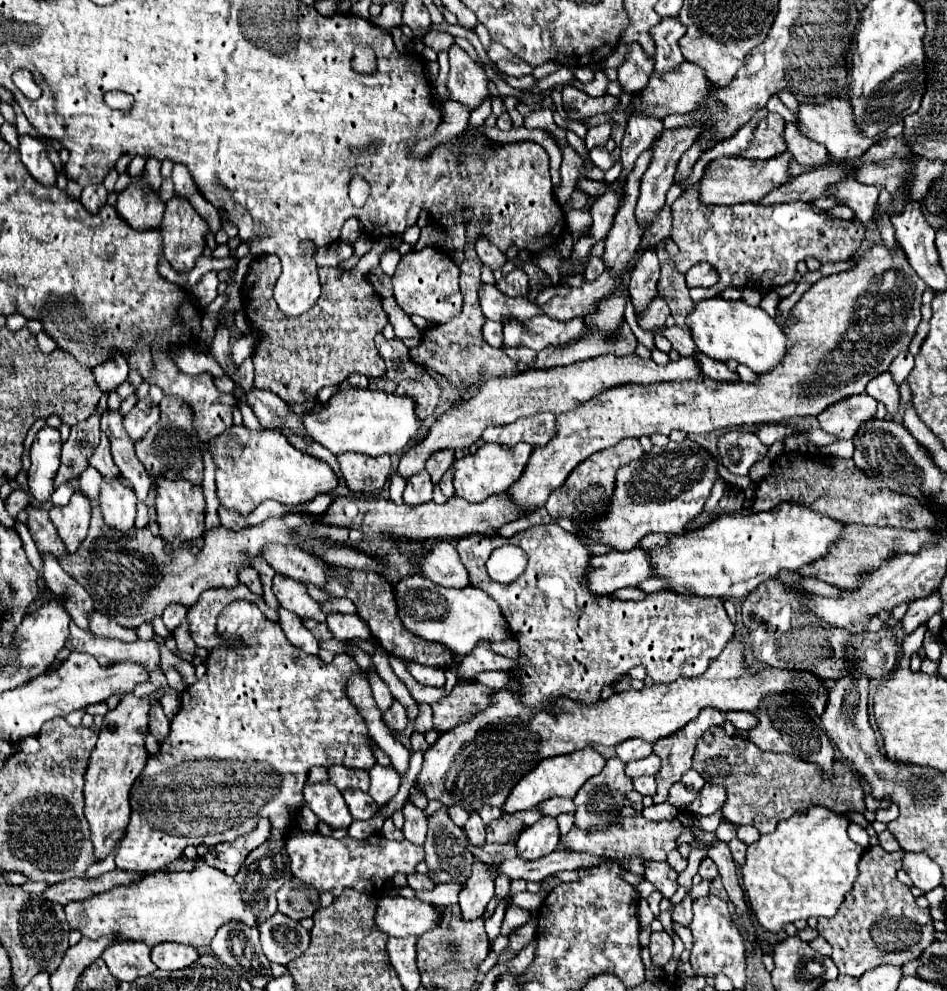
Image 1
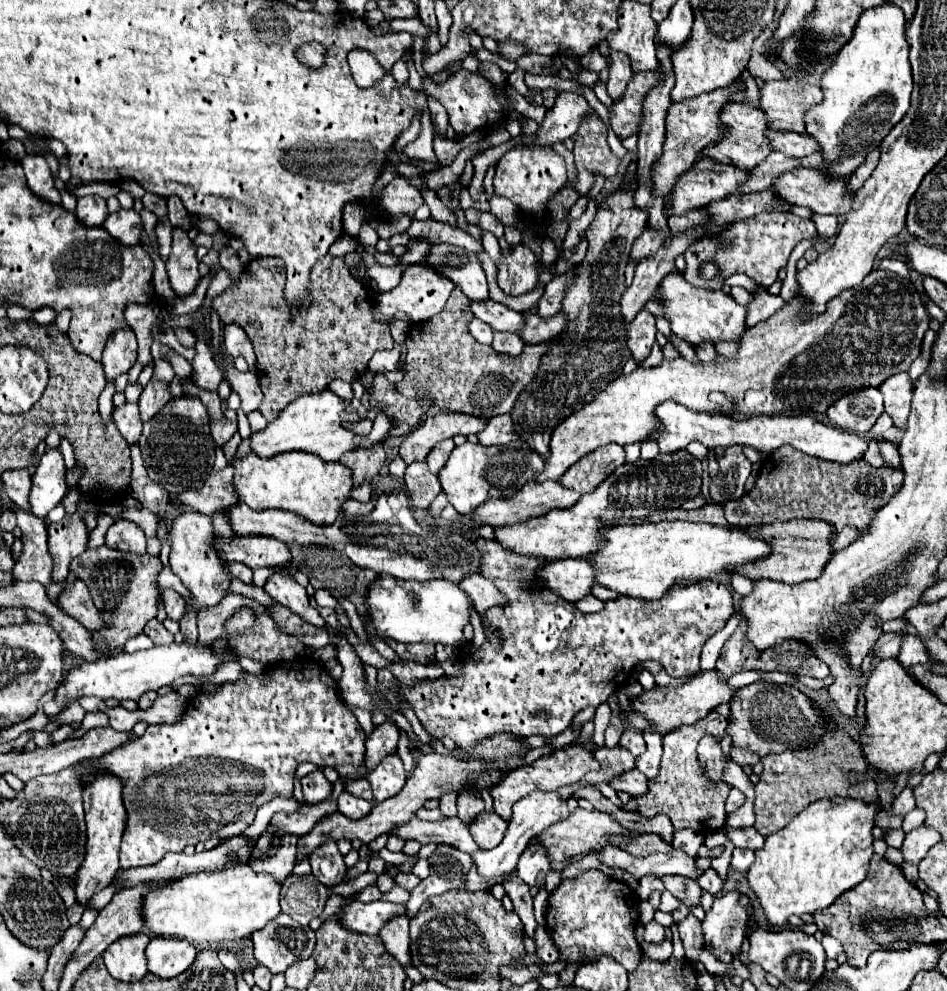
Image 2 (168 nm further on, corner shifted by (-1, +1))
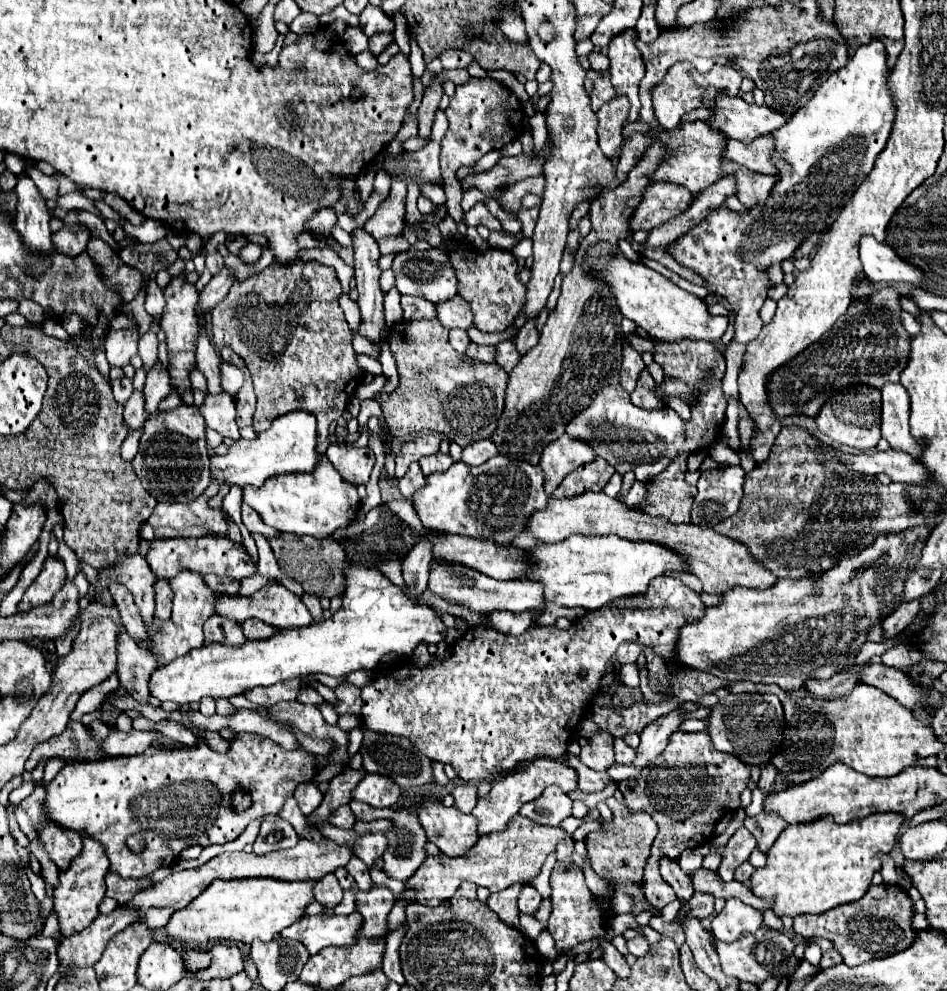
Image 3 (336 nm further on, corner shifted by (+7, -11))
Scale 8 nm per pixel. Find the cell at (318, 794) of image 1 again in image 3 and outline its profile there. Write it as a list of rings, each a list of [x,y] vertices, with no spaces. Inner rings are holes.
[[[306,782],[306,784],[298,784],[298,788],[296,788],[296,792],[294,792],[294,798],[296,798],[302,814],[308,816],[308,814],[314,812],[314,808],[318,808],[318,804],[322,802],[322,792],[320,792],[314,784]]]

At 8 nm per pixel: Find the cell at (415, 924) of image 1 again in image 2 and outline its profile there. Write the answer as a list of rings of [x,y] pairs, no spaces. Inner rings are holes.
[[[384,900],[376,902],[352,902],[342,910],[342,918],[338,922],[342,928],[358,934],[378,934],[380,928],[398,914],[406,914],[406,908],[402,904],[392,904]]]

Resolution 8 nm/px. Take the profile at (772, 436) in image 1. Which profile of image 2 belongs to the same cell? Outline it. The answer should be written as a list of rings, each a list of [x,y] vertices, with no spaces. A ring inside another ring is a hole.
[[[674,400],[662,402],[656,408],[656,416],[660,420],[660,430],[650,438],[654,438],[660,444],[660,452],[678,452],[686,448],[692,440],[702,442],[706,448],[718,448],[718,446],[728,448],[732,444],[748,444],[758,448],[764,454],[774,452],[784,444],[790,444],[808,456],[848,464],[864,458],[870,444],[870,438],[866,436],[844,432],[842,428],[822,424],[810,416],[756,416],[746,420],[732,420],[730,416],[724,416],[724,414],[692,412]]]

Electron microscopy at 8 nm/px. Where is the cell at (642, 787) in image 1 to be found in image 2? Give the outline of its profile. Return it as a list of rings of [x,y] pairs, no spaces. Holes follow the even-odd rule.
[[[634,768],[634,772],[624,772],[622,776],[618,776],[618,780],[610,780],[610,786],[616,792],[622,790],[622,792],[628,792],[630,796],[640,796],[648,788],[646,782],[648,782],[648,778]]]

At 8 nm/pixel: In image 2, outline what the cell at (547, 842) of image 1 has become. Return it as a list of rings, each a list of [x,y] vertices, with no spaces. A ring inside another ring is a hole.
[[[532,844],[528,846],[518,862],[516,874],[528,884],[528,886],[536,886],[542,888],[544,886],[544,878],[550,870],[550,862],[546,858],[546,850],[540,844]]]

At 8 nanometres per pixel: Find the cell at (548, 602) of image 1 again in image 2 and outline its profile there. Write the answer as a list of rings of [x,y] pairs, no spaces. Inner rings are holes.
[[[482,538],[476,542],[476,546],[484,556],[480,574],[492,580],[506,596],[510,596],[510,606],[490,608],[484,614],[486,620],[482,620],[486,630],[490,628],[498,634],[498,646],[494,646],[488,636],[482,646],[464,644],[460,652],[464,668],[458,676],[444,676],[450,682],[420,680],[410,686],[398,684],[392,688],[380,682],[376,684],[376,690],[388,702],[390,710],[402,712],[402,704],[408,704],[428,734],[438,740],[448,736],[462,750],[472,750],[480,740],[492,738],[502,732],[516,738],[558,736],[572,724],[572,718],[580,710],[606,702],[608,696],[616,692],[628,676],[632,676],[632,670],[640,660],[660,662],[664,670],[674,678],[694,676],[700,672],[698,662],[702,646],[712,634],[722,630],[728,618],[734,614],[730,590],[716,580],[686,584],[686,588],[670,588],[670,592],[662,596],[662,600],[638,600],[630,596],[618,596],[616,600],[610,600],[610,610],[582,614],[572,602],[558,598],[550,590],[528,592],[520,586],[522,582],[534,582],[536,572],[546,564],[544,560],[518,556],[504,550],[500,544],[494,544],[494,540]]]

